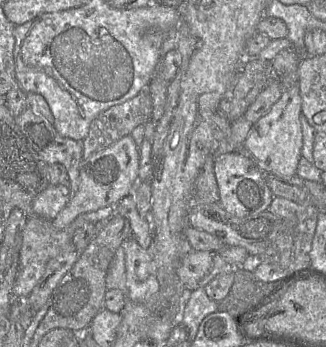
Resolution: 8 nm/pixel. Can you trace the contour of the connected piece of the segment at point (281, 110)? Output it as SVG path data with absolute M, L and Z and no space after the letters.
M298 85L284 87L279 100L269 112L252 125L243 147L264 173L271 173L278 179L289 178L297 174L303 145L300 123L301 107L302 98Z

